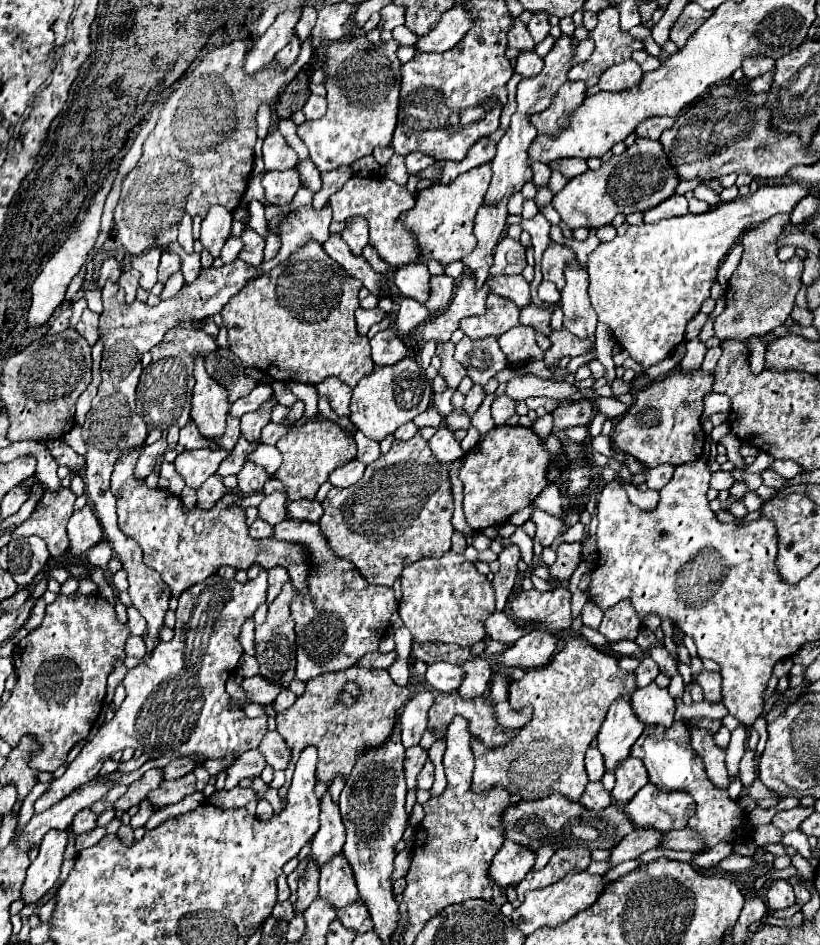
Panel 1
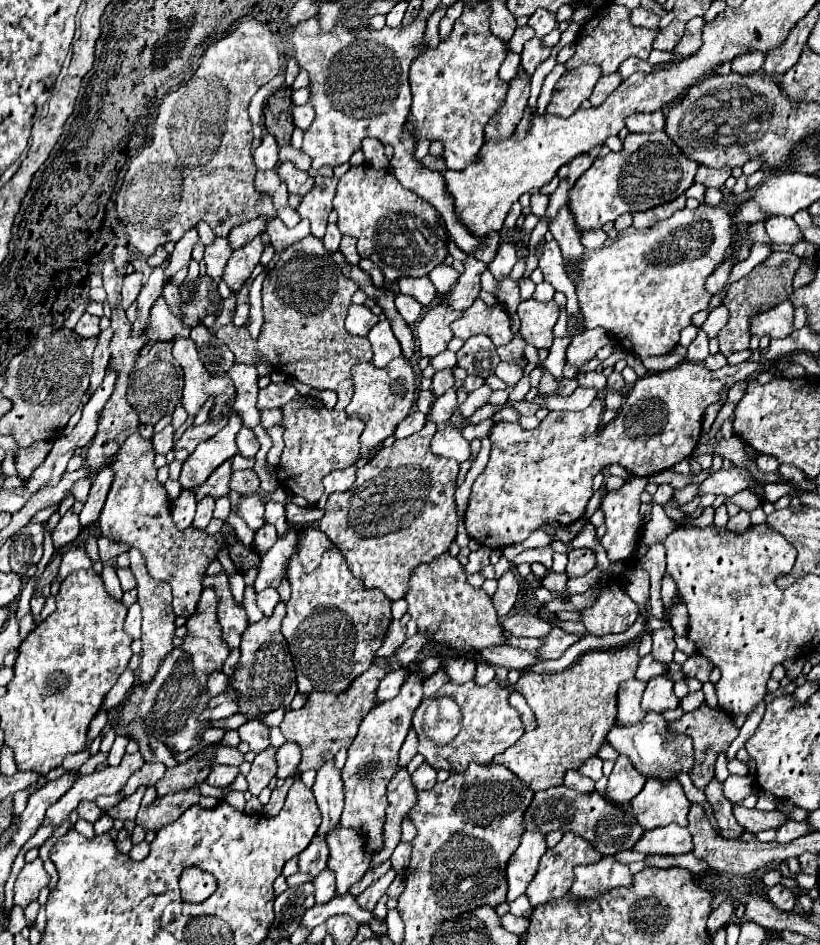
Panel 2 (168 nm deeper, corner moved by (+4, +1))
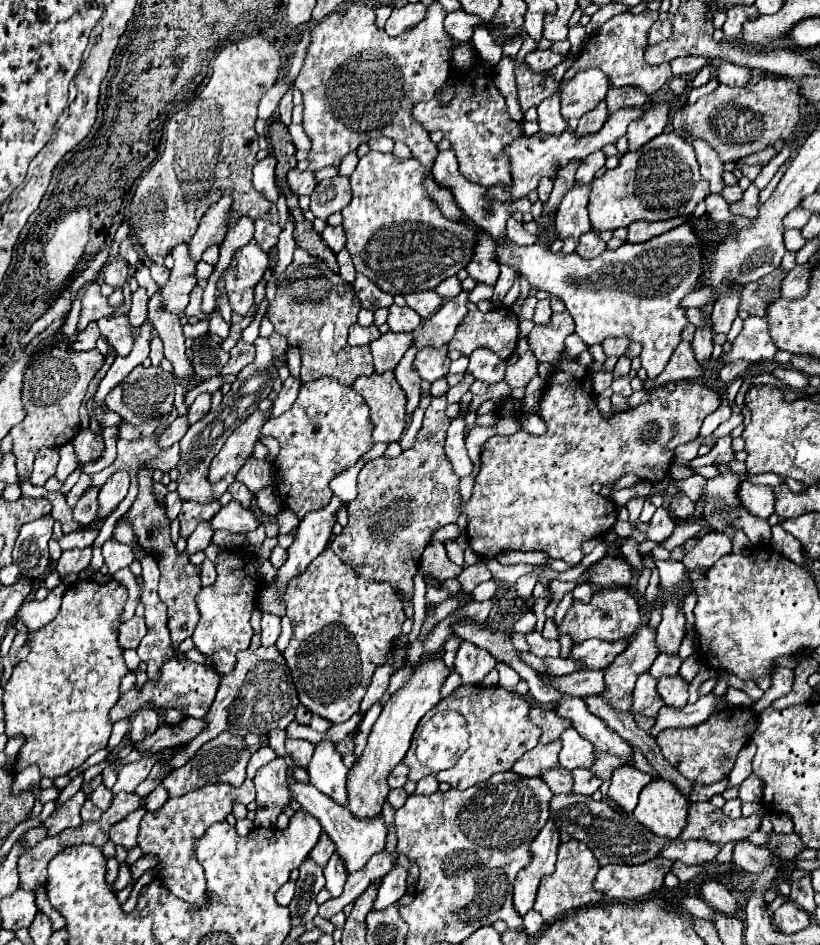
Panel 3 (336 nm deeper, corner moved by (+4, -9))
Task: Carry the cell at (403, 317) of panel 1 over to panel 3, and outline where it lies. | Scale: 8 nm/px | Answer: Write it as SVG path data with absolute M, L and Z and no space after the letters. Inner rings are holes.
M396 304L390 306L390 314L388 314L390 330L394 330L394 332L414 332L420 326L420 322L422 322L422 318L412 308L408 308L408 306L400 308Z

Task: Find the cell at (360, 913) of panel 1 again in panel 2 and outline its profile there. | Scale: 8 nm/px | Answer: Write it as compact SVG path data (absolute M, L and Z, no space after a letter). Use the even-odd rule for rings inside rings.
M388 870L382 878L378 878L374 884L370 884L356 900L358 900L358 904L364 908L364 910L374 910L374 906L378 904L378 900L384 896L384 892L388 890L388 886L392 884L392 880L394 880L394 876L396 876L396 872L394 870Z

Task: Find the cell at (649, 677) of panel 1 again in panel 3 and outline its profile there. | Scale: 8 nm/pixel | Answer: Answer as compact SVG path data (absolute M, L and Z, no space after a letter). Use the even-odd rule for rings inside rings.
M660 654L660 656L654 660L654 664L650 666L648 674L650 674L652 678L656 678L656 680L660 680L662 676L674 676L674 674L678 674L680 664L682 664L682 660L680 660L678 656Z

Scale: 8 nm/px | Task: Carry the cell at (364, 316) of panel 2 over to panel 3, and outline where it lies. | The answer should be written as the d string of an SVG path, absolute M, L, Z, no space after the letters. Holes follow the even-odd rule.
M352 324L350 334L348 334L348 344L350 346L364 346L364 344L370 344L372 340L376 340L378 336L380 336L380 330L374 324L368 328L364 328L360 324Z

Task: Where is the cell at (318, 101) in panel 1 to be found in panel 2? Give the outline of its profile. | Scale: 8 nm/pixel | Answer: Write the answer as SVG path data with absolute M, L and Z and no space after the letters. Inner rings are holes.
M308 104L304 106L294 106L292 108L292 120L294 120L294 126L300 128L300 130L308 130L308 126L312 124L314 120L314 108Z

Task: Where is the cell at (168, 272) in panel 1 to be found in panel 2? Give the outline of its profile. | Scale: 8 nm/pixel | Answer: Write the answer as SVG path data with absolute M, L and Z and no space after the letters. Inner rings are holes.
M190 228L190 230L176 242L174 252L170 254L170 266L166 268L166 274L168 274L168 276L172 276L172 274L176 274L180 268L188 266L190 254L192 254L196 242L198 242L198 230L196 230L196 228Z

